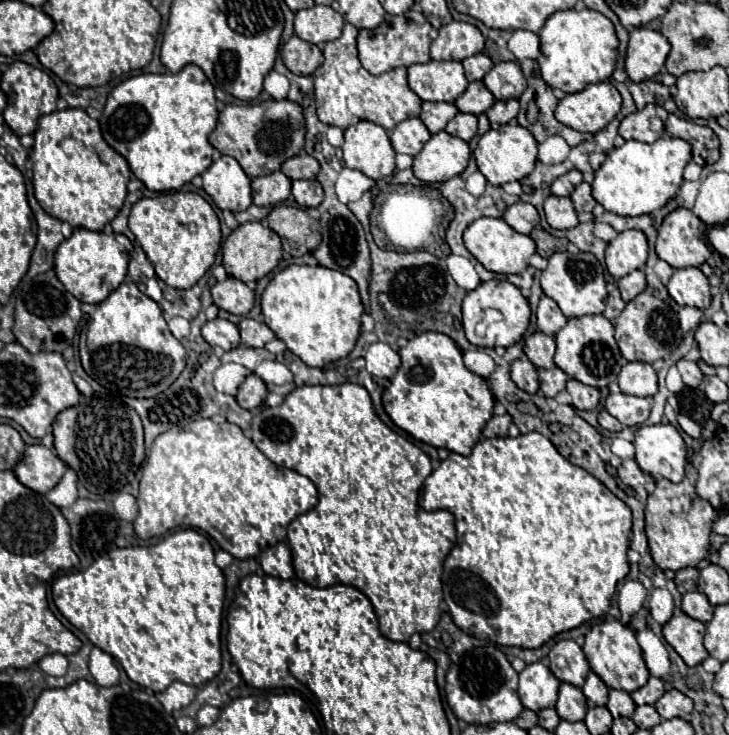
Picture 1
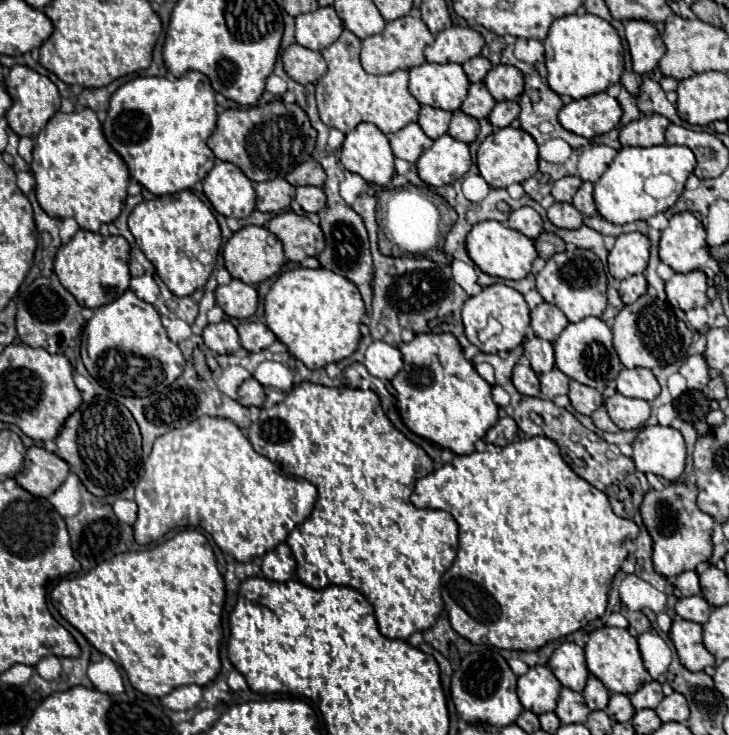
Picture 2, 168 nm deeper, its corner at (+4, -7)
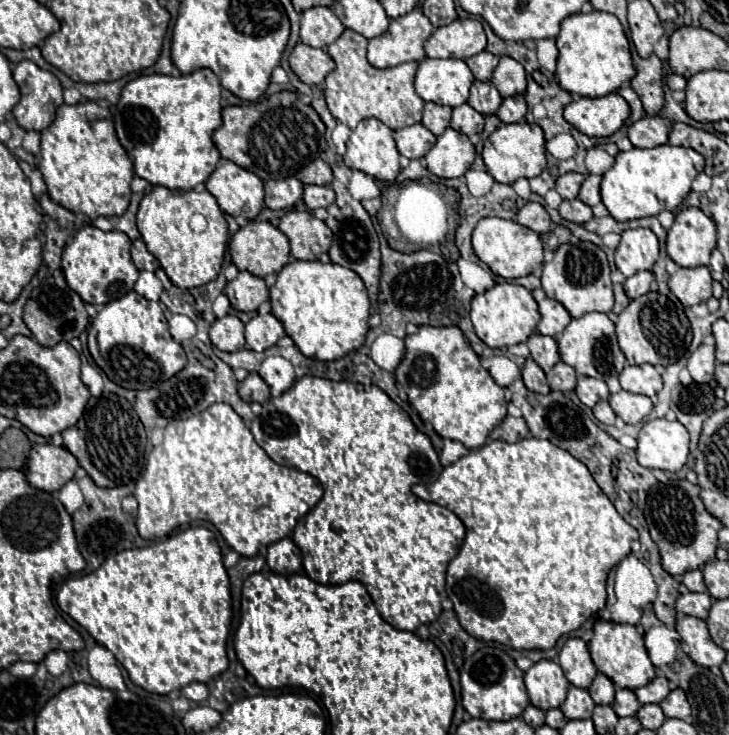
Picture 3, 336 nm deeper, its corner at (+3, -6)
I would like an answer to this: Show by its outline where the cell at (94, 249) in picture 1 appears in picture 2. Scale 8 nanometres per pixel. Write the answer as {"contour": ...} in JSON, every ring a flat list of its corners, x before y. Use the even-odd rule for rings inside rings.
{"contour":[[78,230,76,236,64,244,54,260,54,272,62,286,86,308,98,308,120,298,130,284,128,270,130,246,122,236,102,236,100,232]]}

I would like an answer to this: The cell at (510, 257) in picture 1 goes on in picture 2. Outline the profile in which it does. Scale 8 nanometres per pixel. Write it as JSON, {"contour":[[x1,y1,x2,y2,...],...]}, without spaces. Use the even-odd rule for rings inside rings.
{"contour":[[496,220,478,222,470,230,470,234,466,238,466,246,468,246,470,258,474,260,474,264,482,272,486,272,490,276,496,276,496,278,508,278,508,280,522,280,522,278,526,278,530,274,534,258,538,256,532,238,528,238,522,232,512,230,510,226,506,226,502,222,496,222]]}

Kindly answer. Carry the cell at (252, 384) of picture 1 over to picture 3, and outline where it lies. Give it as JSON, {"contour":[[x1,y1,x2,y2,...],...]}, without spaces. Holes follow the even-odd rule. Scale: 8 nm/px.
{"contour":[[249,373,247,379,239,383,239,395,247,403,253,403,253,401,263,403,269,399,269,387,257,373]]}

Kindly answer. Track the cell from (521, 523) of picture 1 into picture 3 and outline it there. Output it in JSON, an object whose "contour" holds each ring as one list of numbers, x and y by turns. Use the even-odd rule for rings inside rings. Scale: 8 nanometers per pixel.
{"contour":[[529,437,529,439,521,439,521,441,513,443,513,445,511,443,503,443,503,441,487,441,483,447,469,451,465,457,461,457,455,463,451,463,449,467,445,467,441,471,441,475,433,483,413,485,411,491,423,501,431,501,431,503,437,503,437,505,447,507,449,511,453,511,463,521,463,525,467,529,465,541,461,545,461,551,449,563,449,569,447,569,447,597,453,601,453,609,457,613,457,619,459,619,461,627,471,637,475,637,479,641,495,641,495,643,507,645,507,647,517,649,517,651,523,651,523,649,551,649,561,635,579,629,591,615,601,611,605,607,605,601,607,601,605,581,607,581,609,571,623,557,627,557,631,553,631,543,639,537,637,529,631,527,615,511,613,503,599,489,599,485,591,477,589,469,581,461,577,461,571,453,567,453,565,449,553,445,547,439]]}

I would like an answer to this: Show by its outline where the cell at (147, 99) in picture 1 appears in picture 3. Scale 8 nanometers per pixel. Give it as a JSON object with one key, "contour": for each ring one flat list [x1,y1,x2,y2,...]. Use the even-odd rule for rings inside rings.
{"contour":[[197,69,189,75,141,75,129,81,115,107,113,115,115,133,123,149,133,161,135,175,149,181,151,185,161,185,167,189,191,191,193,187,207,181,215,171,219,157,217,147,211,141,213,131,221,125,221,85,211,69]]}

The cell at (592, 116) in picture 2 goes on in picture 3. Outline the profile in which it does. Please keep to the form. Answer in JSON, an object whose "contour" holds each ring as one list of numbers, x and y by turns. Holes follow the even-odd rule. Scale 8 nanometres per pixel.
{"contour":[[609,93,595,99,581,97,565,107,563,117,577,131,589,137,609,137,629,117,629,105,619,93]]}

